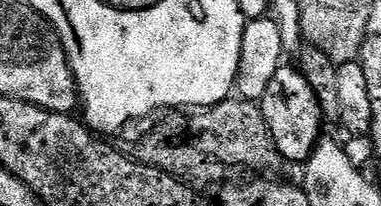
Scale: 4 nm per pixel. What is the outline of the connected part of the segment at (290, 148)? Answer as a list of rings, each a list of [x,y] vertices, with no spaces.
[[[283,64],[265,89],[261,105],[265,124],[269,124],[269,132],[273,136],[273,144],[277,148],[280,159],[286,162],[306,163],[315,147],[321,141],[325,121],[313,88],[306,77],[294,65]]]

